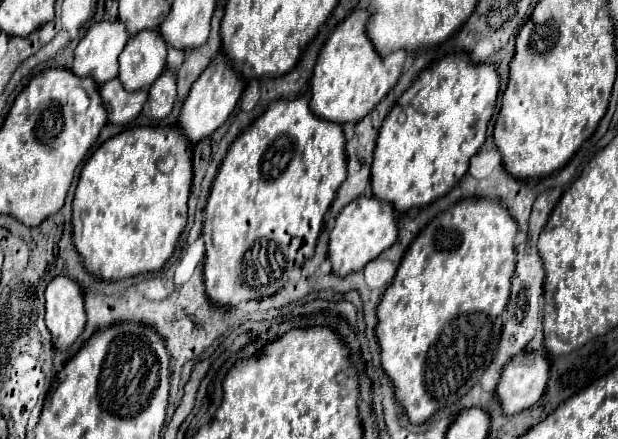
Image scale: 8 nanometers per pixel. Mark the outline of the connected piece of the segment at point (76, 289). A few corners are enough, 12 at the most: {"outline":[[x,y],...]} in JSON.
{"outline":[[60,274],[46,286],[46,326],[66,350],[84,330],[82,288]]}

